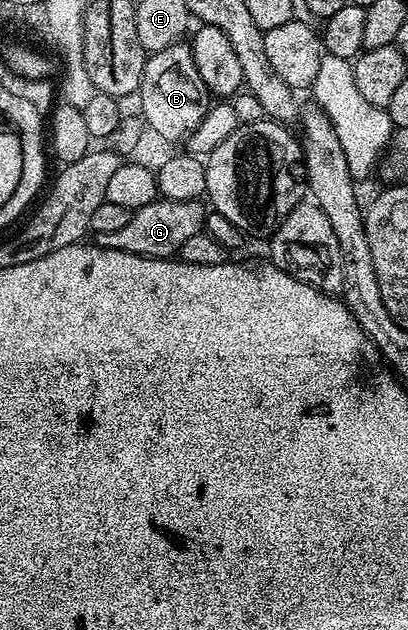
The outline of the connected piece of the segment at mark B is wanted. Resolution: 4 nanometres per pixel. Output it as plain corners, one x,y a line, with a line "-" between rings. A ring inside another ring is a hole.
180,41
169,45
169,49
148,54
138,99
146,126
163,140
175,143
195,134
197,125
207,116
209,92
205,81
201,81
201,73
197,73
197,61
193,61
193,53
186,42

